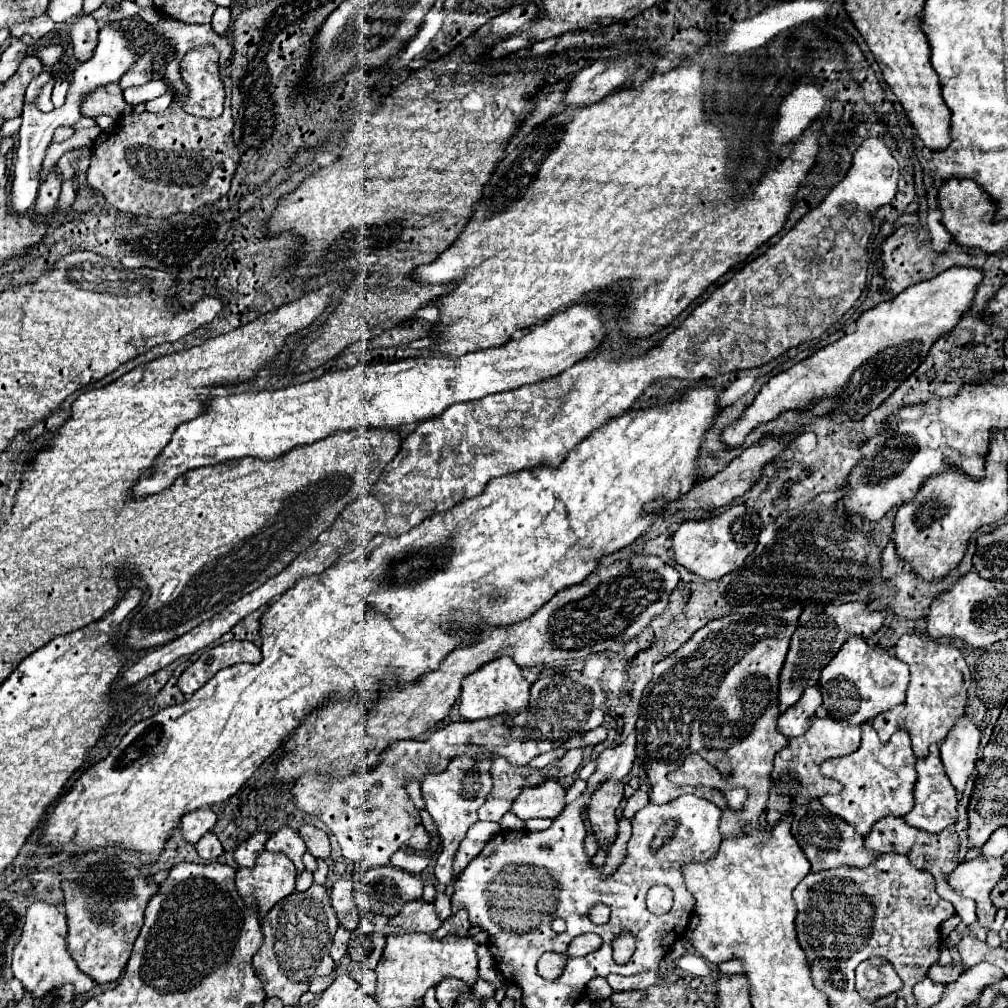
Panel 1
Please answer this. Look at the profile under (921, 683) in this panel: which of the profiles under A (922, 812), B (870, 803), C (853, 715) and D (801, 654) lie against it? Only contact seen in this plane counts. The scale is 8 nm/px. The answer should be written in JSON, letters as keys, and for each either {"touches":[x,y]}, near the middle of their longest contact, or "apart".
{"A":{"touches":[928,750]},"B":{"touches":[891,736]},"C":{"touches":[907,684]},"D":"apart"}

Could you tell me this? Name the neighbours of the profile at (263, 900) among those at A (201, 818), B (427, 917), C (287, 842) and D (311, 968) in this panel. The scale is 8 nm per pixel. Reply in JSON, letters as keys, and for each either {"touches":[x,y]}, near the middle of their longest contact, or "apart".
{"A":"apart","B":"apart","C":{"touches":[287,857]},"D":{"touches":[277,902]}}

